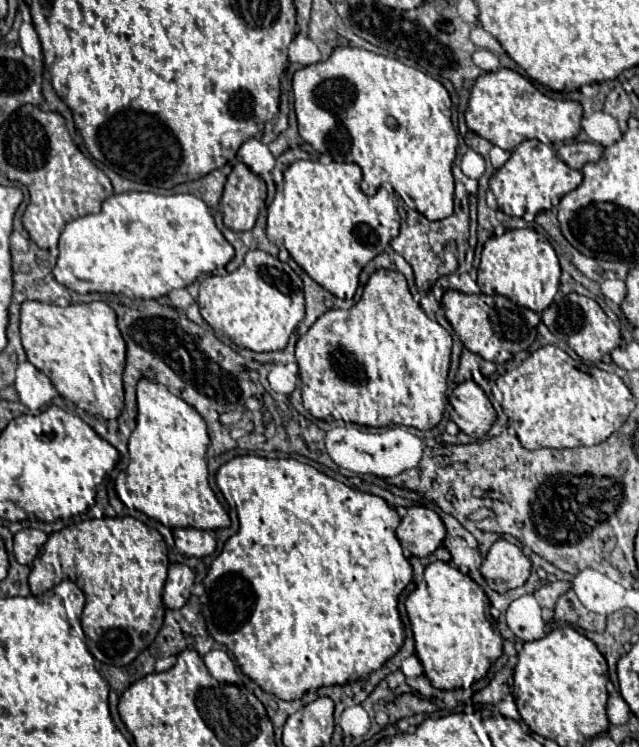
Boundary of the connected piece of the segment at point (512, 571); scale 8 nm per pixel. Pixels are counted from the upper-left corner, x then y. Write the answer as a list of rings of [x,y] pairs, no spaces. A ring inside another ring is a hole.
[[[499,538],[483,560],[481,574],[495,592],[513,590],[529,578],[531,560],[513,542]]]

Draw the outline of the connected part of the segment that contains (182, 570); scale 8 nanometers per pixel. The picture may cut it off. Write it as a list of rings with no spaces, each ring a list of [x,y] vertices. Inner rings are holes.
[[[171,564],[169,566],[169,576],[163,588],[163,602],[171,610],[179,610],[191,596],[191,586],[193,586],[195,574],[189,566],[185,564]]]

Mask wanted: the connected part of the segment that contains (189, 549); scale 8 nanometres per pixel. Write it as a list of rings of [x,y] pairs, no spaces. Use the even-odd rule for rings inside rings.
[[[181,528],[181,530],[173,530],[175,536],[175,546],[181,554],[185,556],[195,556],[195,558],[203,558],[215,552],[217,542],[213,538],[211,532],[207,530],[195,530],[195,528]]]

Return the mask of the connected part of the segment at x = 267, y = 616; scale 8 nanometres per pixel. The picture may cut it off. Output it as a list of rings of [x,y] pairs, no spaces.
[[[251,454],[235,456],[233,460],[225,462],[217,470],[217,486],[221,488],[225,500],[237,508],[239,532],[227,540],[223,552],[213,560],[209,574],[203,580],[205,594],[199,600],[201,600],[201,612],[205,616],[209,634],[219,644],[225,644],[233,652],[243,674],[247,674],[265,692],[275,694],[277,698],[295,700],[295,698],[301,698],[311,688],[357,682],[369,676],[371,672],[379,670],[391,656],[397,654],[397,650],[403,646],[403,640],[405,640],[405,628],[397,610],[397,600],[403,588],[411,582],[413,568],[409,560],[403,556],[401,542],[395,536],[395,528],[401,522],[395,508],[391,508],[383,498],[369,492],[361,492],[343,482],[337,482],[329,478],[327,474],[319,472],[317,468],[303,464],[295,458],[263,458],[263,456],[251,456]]]

